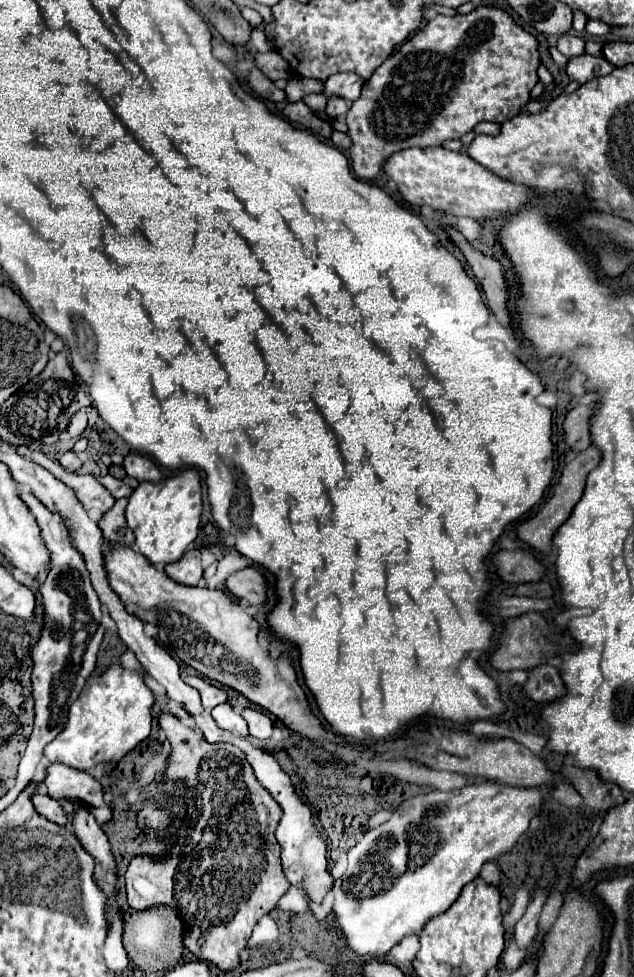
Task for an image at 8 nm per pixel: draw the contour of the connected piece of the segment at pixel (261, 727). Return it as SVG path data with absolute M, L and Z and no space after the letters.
M246 708L242 712L242 718L248 722L248 728L250 728L250 734L258 740L266 740L272 736L272 728L274 728L274 722L264 714L264 712L258 712L258 710L250 710Z

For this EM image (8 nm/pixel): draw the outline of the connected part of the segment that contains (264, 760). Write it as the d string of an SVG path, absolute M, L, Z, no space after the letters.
M250 742L250 750L246 750L246 754L250 756L250 766L254 770L254 776L260 780L260 784L270 792L270 796L278 802L278 806L282 808L282 818L280 824L276 826L276 840L282 848L280 852L280 860L282 860L282 870L288 878L288 882L292 886L300 886L304 888L306 896L310 902L322 904L324 896L332 890L334 878L330 876L330 868L328 868L328 858L326 858L326 842L320 836L314 820L312 820L312 812L310 808L302 802L300 794L296 792L290 776L284 772L284 768L278 764L278 760L268 754L266 750L254 746Z

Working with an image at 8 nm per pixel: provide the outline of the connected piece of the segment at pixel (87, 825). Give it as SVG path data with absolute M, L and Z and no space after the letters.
M82 804L76 808L74 818L72 818L72 826L76 830L78 840L82 842L82 846L86 848L86 852L90 856L94 856L96 864L100 864L106 870L106 880L108 884L116 884L116 870L114 870L114 856L110 852L110 844L106 834L102 832L100 824L96 824L94 816L90 814L88 808L84 808Z

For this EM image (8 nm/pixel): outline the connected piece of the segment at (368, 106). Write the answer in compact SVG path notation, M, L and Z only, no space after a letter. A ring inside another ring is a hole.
M480 6L476 8L474 12L470 14L458 14L458 16L436 16L432 18L424 30L416 32L412 38L408 38L380 68L376 68L376 72L370 76L368 82L364 82L362 86L362 94L360 98L352 104L352 108L348 110L348 136L352 138L352 146L350 146L350 158L352 158L352 170L356 174L356 178L360 180L372 180L374 176L380 174L380 168L384 164L384 160L388 156L392 156L394 152L398 150L404 150L404 148L412 148L412 146L420 146L420 148L428 148L428 146L440 146L444 140L450 140L450 138L462 138L464 134L468 134L478 122L504 122L508 118L514 118L516 114L520 114L522 106L526 106L530 102L530 90L534 88L534 84L538 82L538 76L536 76L536 68L540 66L540 56L538 56L538 42L532 34L524 32L504 10L498 10L498 8L488 8L488 6ZM432 106L442 106L434 118L432 118Z

